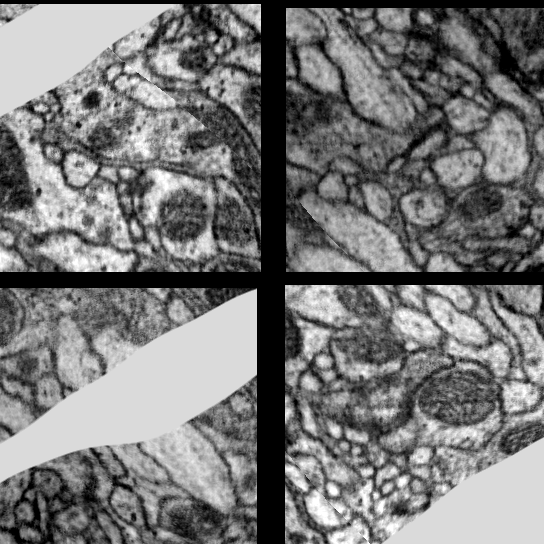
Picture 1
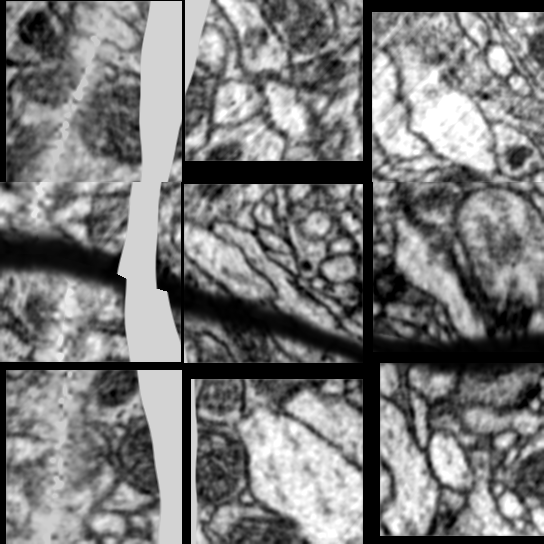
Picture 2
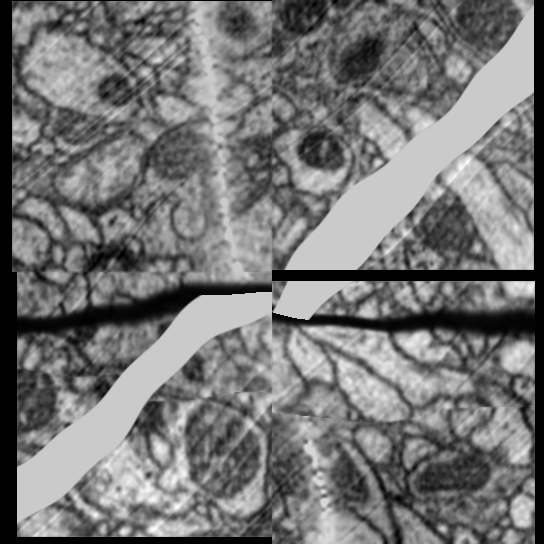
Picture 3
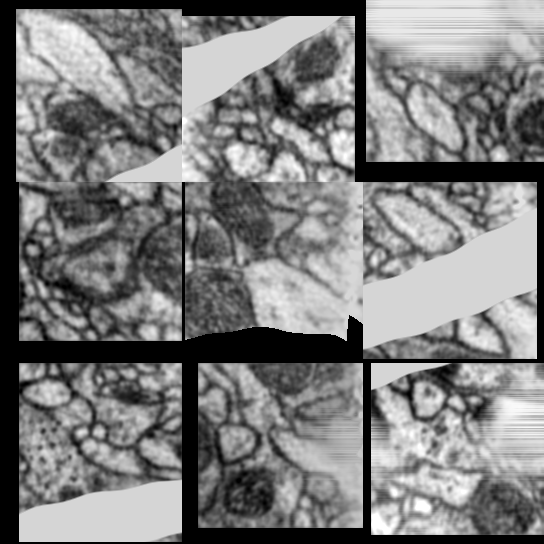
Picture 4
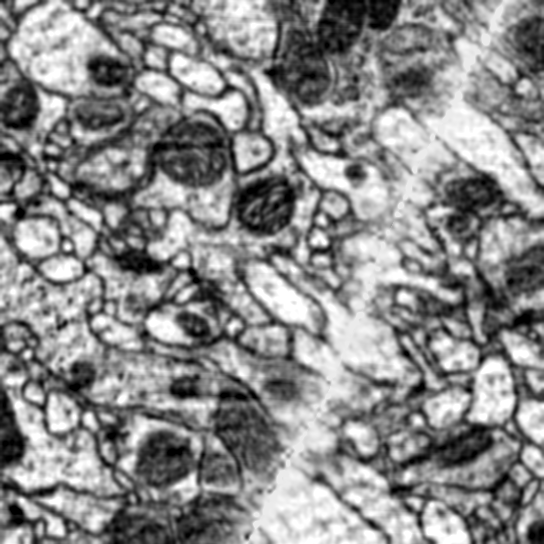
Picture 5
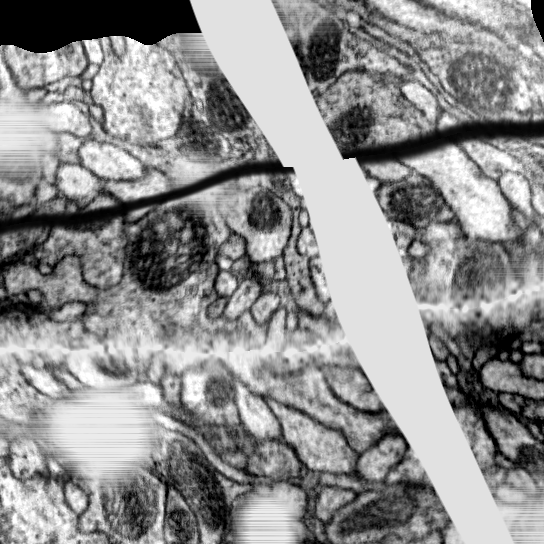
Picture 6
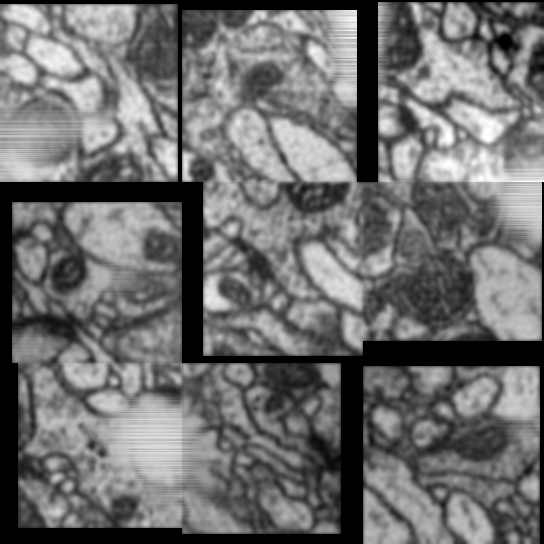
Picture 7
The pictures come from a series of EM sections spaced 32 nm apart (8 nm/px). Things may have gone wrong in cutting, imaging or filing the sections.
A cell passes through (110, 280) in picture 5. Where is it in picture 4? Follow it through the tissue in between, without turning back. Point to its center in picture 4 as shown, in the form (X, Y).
(128, 420)

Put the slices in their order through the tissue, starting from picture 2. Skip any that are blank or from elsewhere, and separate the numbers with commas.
2, 1, 4, 5, 7, 6, 3

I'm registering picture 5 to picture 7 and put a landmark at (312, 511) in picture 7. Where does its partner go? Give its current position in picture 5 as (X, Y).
(479, 350)

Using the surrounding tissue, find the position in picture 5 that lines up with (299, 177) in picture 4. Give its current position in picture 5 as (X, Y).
(507, 376)

